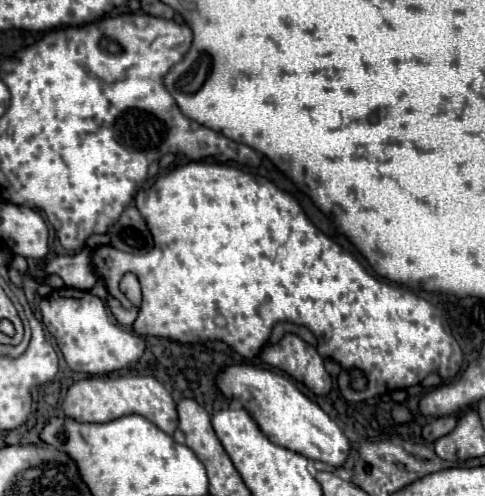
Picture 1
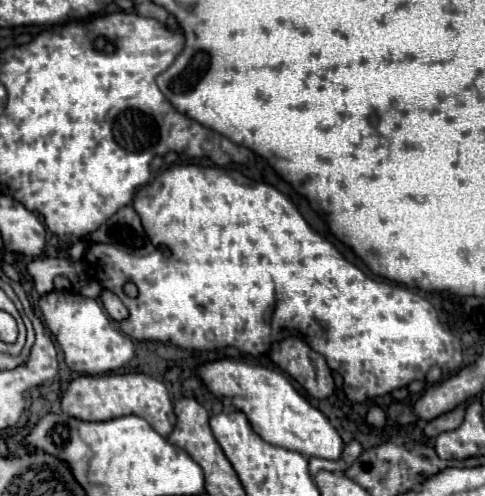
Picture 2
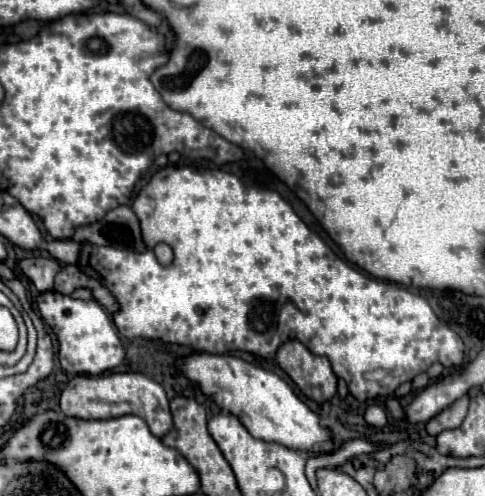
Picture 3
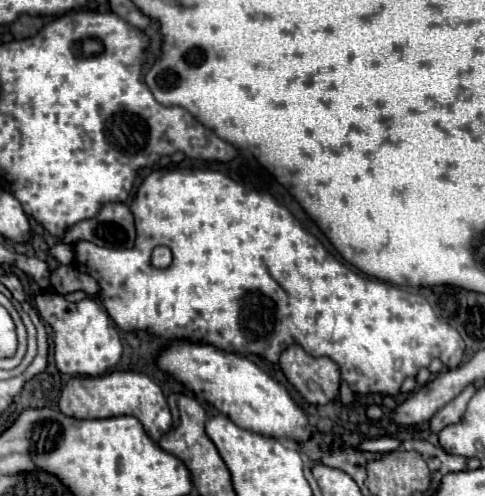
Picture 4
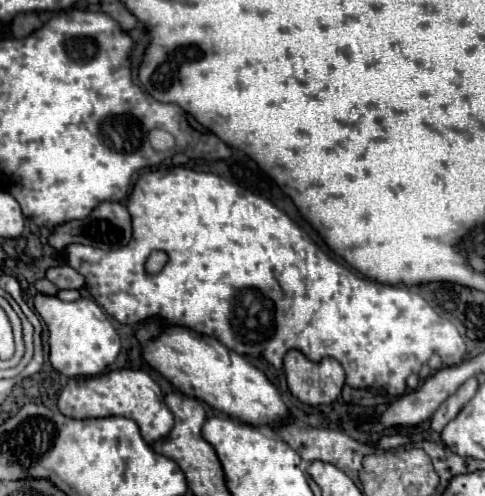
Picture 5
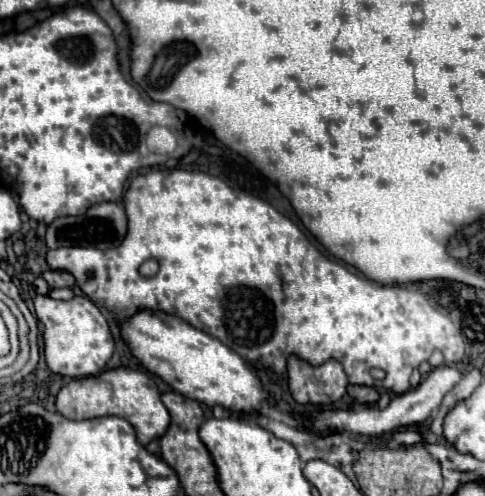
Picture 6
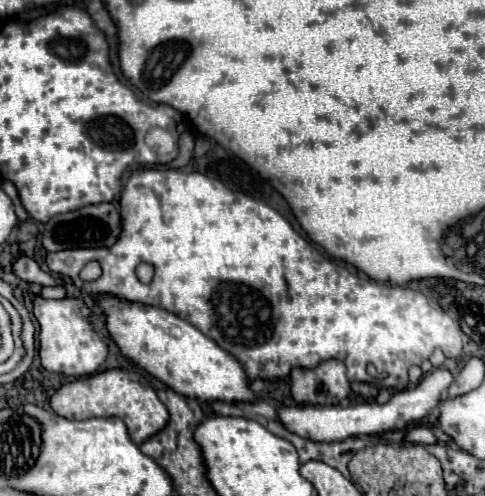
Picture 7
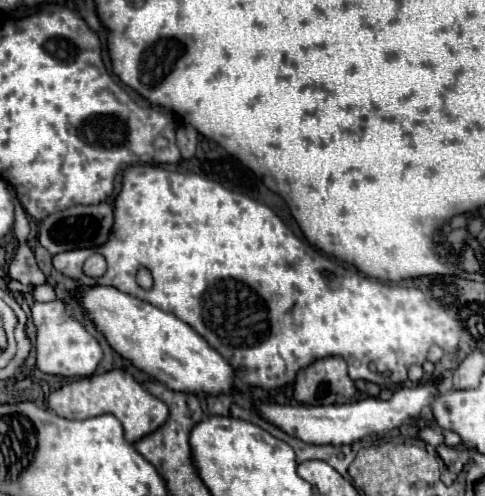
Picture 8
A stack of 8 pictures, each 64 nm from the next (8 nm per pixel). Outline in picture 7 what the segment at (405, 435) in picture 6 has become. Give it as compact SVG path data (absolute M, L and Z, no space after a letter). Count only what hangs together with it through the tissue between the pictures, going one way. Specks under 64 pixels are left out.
M418 426L418 428L412 428L408 432L408 440L410 442L418 442L418 444L434 444L436 442L436 436L430 428L426 426Z

